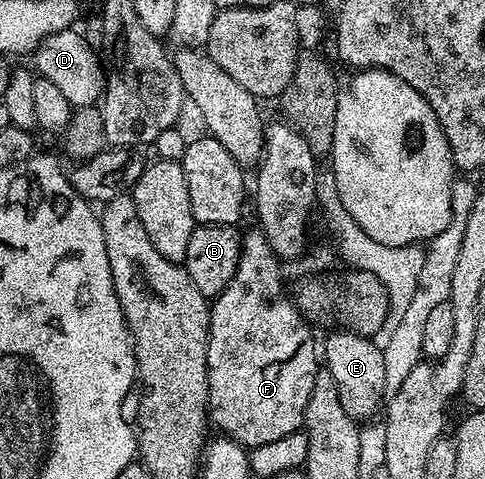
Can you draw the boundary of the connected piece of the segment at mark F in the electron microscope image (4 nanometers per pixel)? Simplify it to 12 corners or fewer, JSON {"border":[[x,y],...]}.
{"border":[[259,228],[210,303],[209,418],[304,425],[317,346]]}

